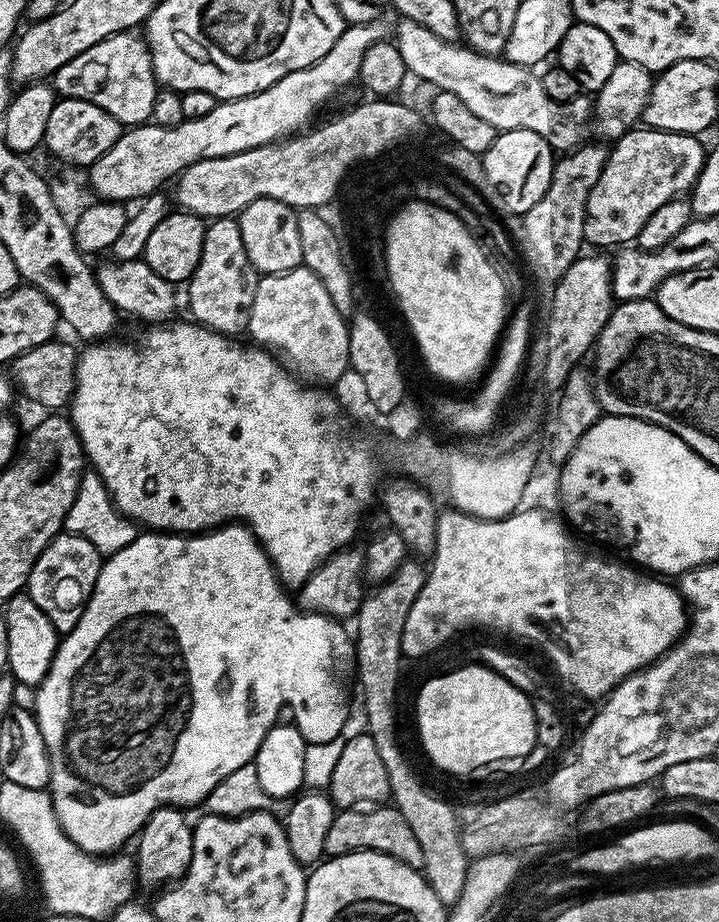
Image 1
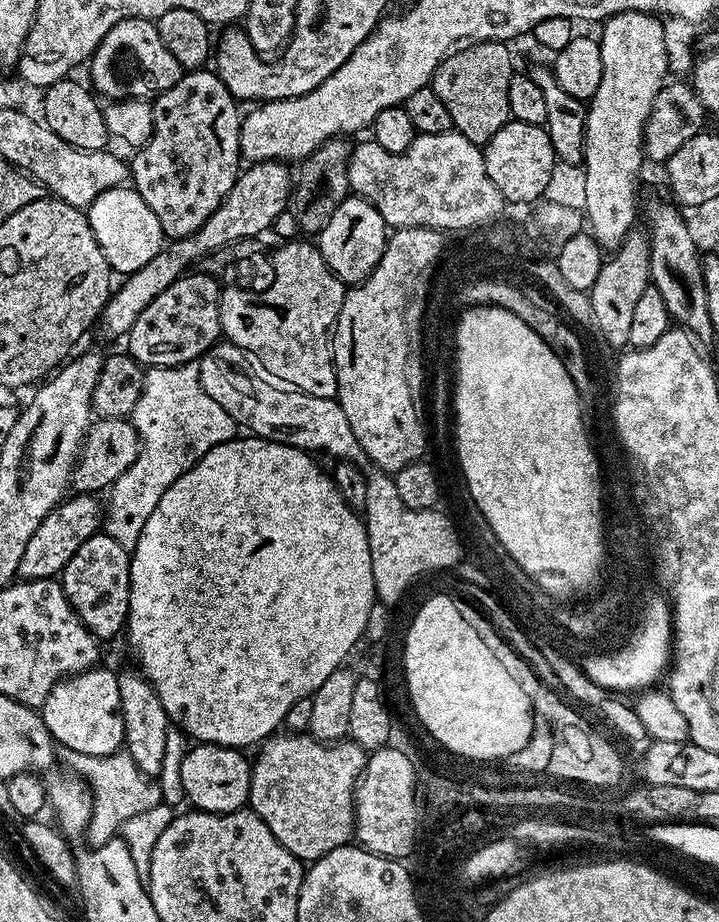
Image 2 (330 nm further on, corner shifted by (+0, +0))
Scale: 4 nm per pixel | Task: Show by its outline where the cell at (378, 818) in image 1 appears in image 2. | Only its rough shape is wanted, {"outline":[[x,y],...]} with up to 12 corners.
{"outline":[[285,731],[248,804],[302,862],[345,847],[369,753]]}

